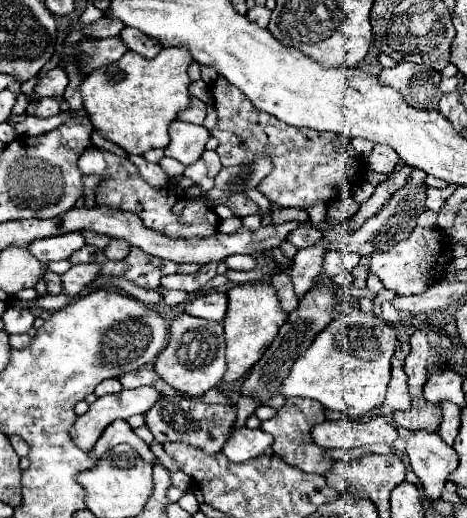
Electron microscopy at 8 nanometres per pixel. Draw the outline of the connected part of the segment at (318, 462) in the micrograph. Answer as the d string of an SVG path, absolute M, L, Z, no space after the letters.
M292 397L286 401L286 405L282 409L278 409L278 413L262 423L262 429L270 435L274 435L274 443L272 449L278 457L282 457L288 465L298 467L306 473L318 473L318 475L328 475L330 467L334 467L334 459L312 441L312 427L324 421L324 407L314 401L314 399L302 399L302 397Z

